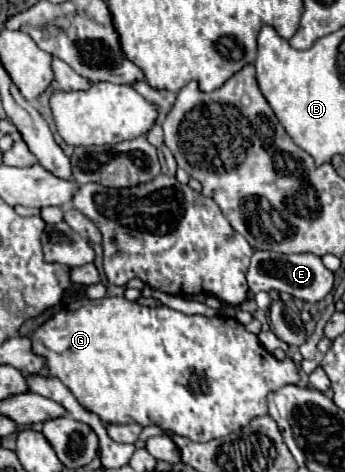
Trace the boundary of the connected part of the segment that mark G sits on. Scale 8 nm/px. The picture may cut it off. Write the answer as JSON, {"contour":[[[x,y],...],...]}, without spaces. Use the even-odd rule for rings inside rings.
{"contour":[[[81,298],[81,300],[73,300],[67,306],[63,306],[59,312],[55,312],[45,324],[41,324],[31,336],[31,348],[33,354],[45,358],[49,376],[59,378],[77,398],[77,402],[87,408],[89,412],[95,412],[99,418],[117,418],[117,424],[127,424],[127,422],[137,422],[141,426],[149,426],[149,424],[157,424],[163,430],[171,430],[179,436],[185,436],[189,440],[195,442],[207,442],[219,436],[227,436],[233,430],[239,430],[243,426],[249,424],[251,418],[255,416],[263,416],[267,414],[267,394],[285,386],[285,384],[297,384],[299,376],[297,376],[297,366],[293,360],[285,358],[285,360],[275,360],[273,354],[269,354],[257,340],[255,334],[247,332],[243,328],[243,324],[239,324],[235,318],[207,318],[207,316],[187,316],[183,312],[171,310],[169,306],[141,306],[139,302],[131,302],[127,298],[99,298],[99,300],[89,300],[89,298]]]}

